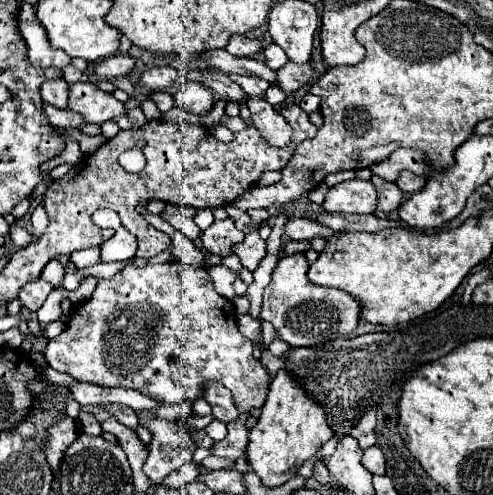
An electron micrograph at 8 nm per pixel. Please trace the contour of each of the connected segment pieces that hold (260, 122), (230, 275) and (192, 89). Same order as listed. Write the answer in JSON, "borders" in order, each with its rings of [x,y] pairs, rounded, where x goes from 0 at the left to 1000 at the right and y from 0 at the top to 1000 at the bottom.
{"borders":[[[[509,194],[501,202],[501,214],[509,222],[513,251],[533,267],[538,283],[550,295],[578,295],[590,283],[586,251],[533,194]]],[[[426,537],[424,556],[436,586],[452,600],[471,606],[477,598],[473,572],[479,566],[475,549],[458,537]]],[[[375,166],[371,178],[355,190],[359,214],[387,230],[424,230],[432,218],[432,190],[408,166]]]]}

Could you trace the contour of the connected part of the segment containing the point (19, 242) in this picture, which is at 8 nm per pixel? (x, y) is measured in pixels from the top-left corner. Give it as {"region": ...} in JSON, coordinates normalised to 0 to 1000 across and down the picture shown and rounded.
{"region":[[[26,453],[26,457],[18,461],[18,481],[22,481],[26,497],[34,497],[34,501],[51,501],[51,497],[67,485],[67,477],[63,477],[51,461],[43,461],[43,457],[34,457],[34,453]]]}

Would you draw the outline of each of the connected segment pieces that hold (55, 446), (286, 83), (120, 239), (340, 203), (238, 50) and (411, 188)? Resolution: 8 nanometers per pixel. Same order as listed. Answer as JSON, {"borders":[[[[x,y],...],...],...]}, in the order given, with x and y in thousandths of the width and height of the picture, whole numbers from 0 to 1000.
{"borders":[[[[132,844],[124,848],[116,861],[99,865],[99,893],[95,893],[95,925],[99,937],[108,945],[108,958],[116,962],[116,941],[124,929],[124,917],[132,909],[132,901],[140,901],[140,893],[148,893],[156,885],[156,865],[152,865],[152,848],[148,844]]],[[[582,125],[566,145],[562,145],[562,162],[566,162],[566,174],[578,182],[578,186],[602,186],[611,174],[619,174],[639,149],[639,137],[635,137],[635,125],[615,125],[615,129],[602,129],[602,125]]],[[[241,461],[229,481],[213,485],[205,497],[205,525],[209,529],[249,529],[266,525],[278,509],[278,481],[270,481],[258,465]]],[[[704,364],[675,376],[655,408],[663,428],[724,428],[757,432],[765,424],[765,380],[748,364]]],[[[469,73],[460,97],[456,97],[465,109],[473,113],[513,113],[517,105],[529,101],[529,85],[513,81],[513,77],[501,77],[501,73]]],[[[822,347],[822,352],[813,352],[813,360],[805,364],[805,376],[809,376],[822,392],[838,392],[838,388],[850,388],[850,384],[862,376],[862,360],[842,356],[838,347]]]]}

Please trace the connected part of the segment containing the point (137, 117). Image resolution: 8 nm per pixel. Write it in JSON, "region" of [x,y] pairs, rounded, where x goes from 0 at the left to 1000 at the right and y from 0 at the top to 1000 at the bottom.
{"region":[[[266,218],[266,222],[258,222],[258,226],[237,242],[237,251],[241,251],[245,263],[282,259],[282,255],[290,255],[294,246],[298,246],[298,242],[294,242],[294,230],[290,230],[286,218]]]}

